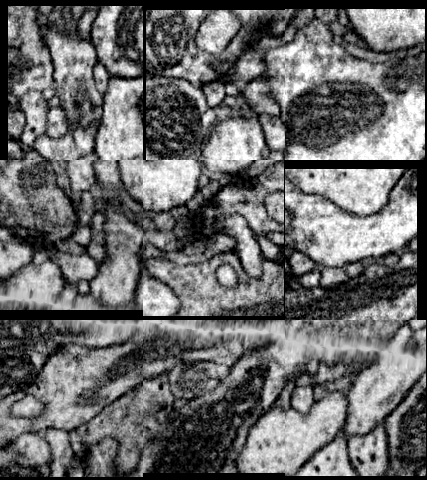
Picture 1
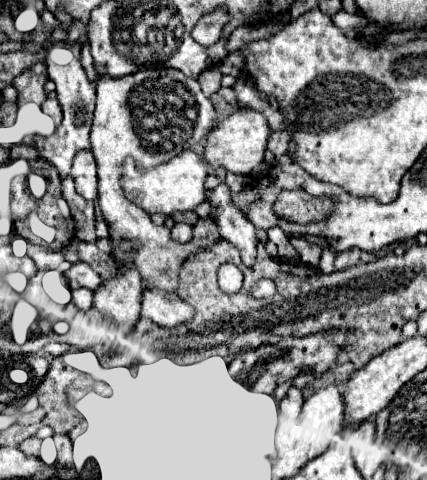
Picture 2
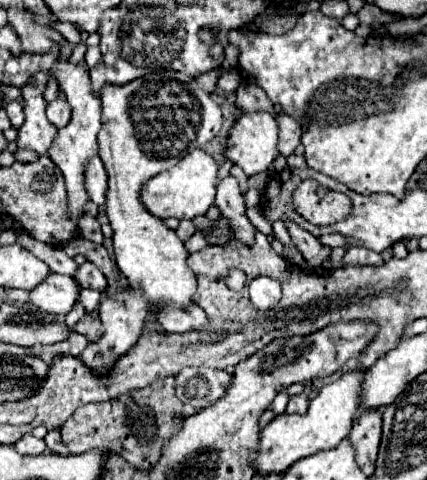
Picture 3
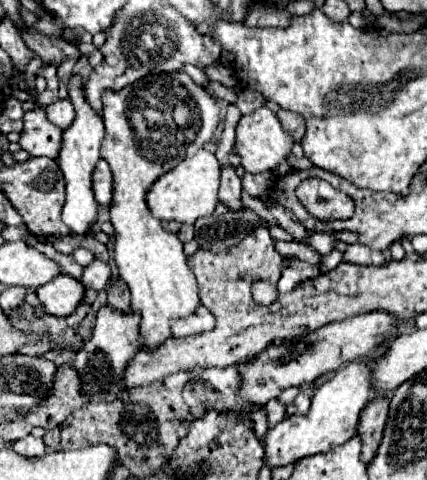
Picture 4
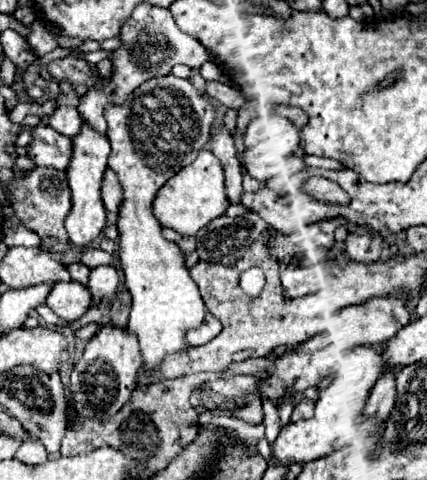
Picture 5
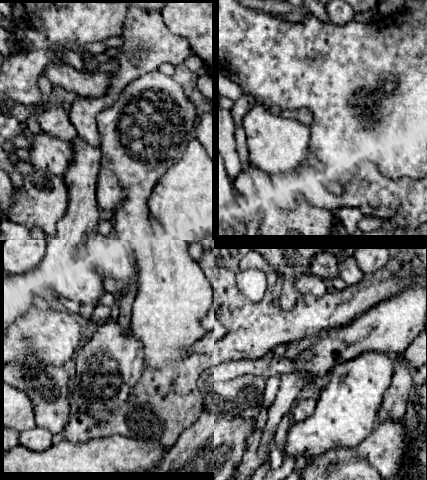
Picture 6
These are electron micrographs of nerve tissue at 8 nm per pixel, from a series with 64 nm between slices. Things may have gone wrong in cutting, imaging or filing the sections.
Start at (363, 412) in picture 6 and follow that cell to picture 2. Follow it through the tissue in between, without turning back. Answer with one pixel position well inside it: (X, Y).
(286, 445)

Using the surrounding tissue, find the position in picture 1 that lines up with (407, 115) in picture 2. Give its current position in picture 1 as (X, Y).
(404, 125)

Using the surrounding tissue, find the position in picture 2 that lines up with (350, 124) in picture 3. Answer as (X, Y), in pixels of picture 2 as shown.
(345, 122)

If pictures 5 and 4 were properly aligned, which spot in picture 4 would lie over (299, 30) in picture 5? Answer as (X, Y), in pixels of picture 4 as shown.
(301, 36)

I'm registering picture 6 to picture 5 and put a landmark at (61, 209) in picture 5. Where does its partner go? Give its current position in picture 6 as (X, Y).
(52, 207)

